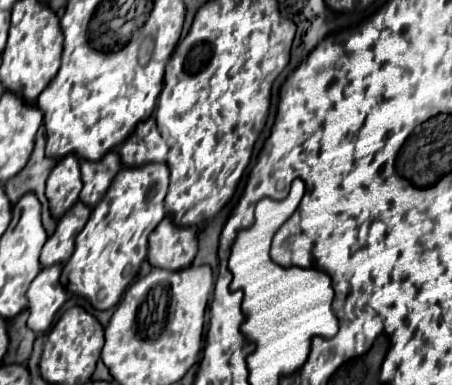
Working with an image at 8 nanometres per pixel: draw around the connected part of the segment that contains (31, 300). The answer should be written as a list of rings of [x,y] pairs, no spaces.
[[[56,263],[54,267],[44,267],[26,293],[30,311],[28,327],[34,333],[46,333],[52,327],[56,313],[60,311],[68,297],[58,281],[60,271],[62,271],[60,263]]]

